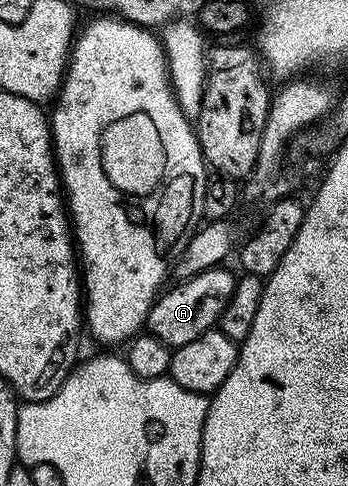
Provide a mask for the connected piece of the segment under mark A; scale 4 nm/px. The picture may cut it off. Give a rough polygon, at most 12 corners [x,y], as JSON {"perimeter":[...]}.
{"perimeter":[[223,266],[155,299],[145,330],[171,349],[218,327],[237,278]]}

